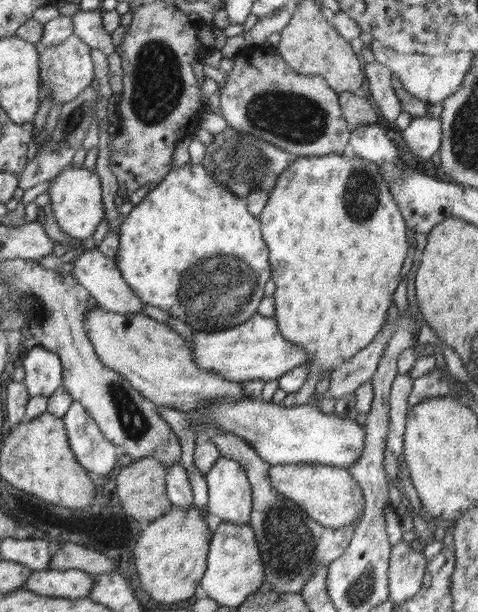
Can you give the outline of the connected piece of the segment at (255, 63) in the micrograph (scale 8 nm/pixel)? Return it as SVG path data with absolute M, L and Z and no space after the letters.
M246 46L236 54L233 60L233 69L227 74L224 86L219 88L220 113L230 128L249 133L296 157L343 155L350 151L348 145L350 129L342 114L338 94L322 76L296 73L283 61L276 47L260 49L260 47Z

